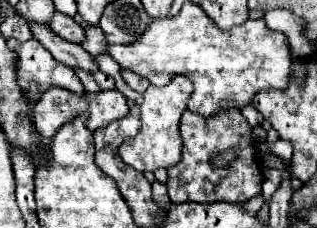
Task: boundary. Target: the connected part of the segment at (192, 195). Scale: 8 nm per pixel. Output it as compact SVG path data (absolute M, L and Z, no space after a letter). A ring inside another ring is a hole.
M190 110L182 114L180 122L182 134L182 160L178 166L168 170L168 196L172 202L216 202L226 200L230 204L250 200L262 192L262 162L256 154L256 146L250 144L252 128L240 114L240 110L222 110L222 114L214 114L214 118L202 118ZM222 150L234 150L238 158L224 168L210 166L210 156Z

